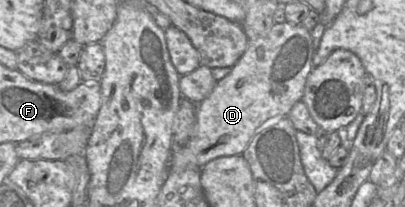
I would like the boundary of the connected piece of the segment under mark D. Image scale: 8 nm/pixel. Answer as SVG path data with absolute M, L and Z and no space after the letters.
M288 22L274 24L267 35L250 40L230 73L196 105L194 135L185 147L171 154L169 169L202 168L218 157L242 155L262 127L287 116L292 106L301 101L314 54L311 33Z

